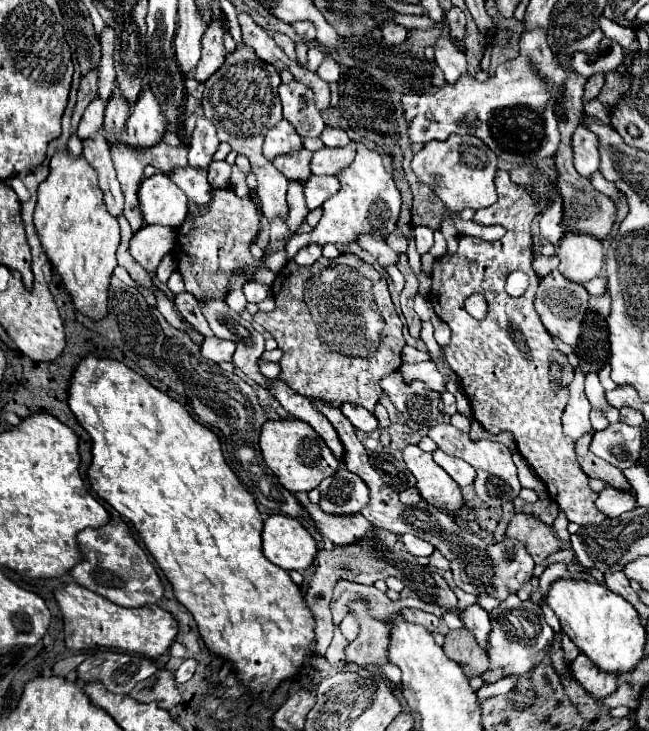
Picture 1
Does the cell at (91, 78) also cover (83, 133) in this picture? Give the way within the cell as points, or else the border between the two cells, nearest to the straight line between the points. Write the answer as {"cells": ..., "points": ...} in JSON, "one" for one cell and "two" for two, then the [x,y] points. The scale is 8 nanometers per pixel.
{"cells":"two","points":[[75,132],[78,130],[85,108],[96,97],[99,96]]}

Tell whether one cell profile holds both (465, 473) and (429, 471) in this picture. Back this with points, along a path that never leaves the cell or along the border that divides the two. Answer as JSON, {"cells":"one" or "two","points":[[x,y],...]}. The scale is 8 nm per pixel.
{"cells":"two","points":[[432,453],[434,461],[448,475],[450,475],[450,477],[461,488]]}

